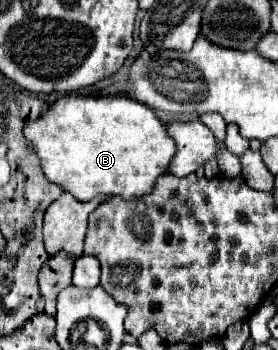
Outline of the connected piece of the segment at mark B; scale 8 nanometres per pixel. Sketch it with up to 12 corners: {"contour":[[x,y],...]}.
{"contour":[[128,95],[60,97],[24,127],[78,201],[146,195],[176,151]]}

